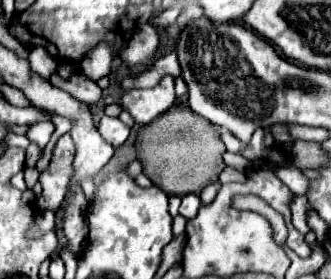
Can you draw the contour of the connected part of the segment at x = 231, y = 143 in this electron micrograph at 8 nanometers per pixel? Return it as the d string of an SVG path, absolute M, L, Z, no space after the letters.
M222 130L222 142L226 144L226 150L228 150L228 152L238 154L238 152L242 150L242 142L240 142L232 132L228 132L228 130Z

